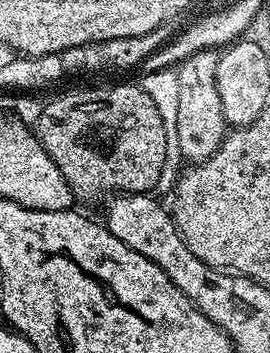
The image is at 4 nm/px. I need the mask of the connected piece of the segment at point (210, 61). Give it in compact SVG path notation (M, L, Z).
M215 49L202 50L178 64L174 72L177 84L174 140L175 143L177 140L181 154L192 164L204 162L212 156L221 146L228 130L217 88L219 63L219 53Z

